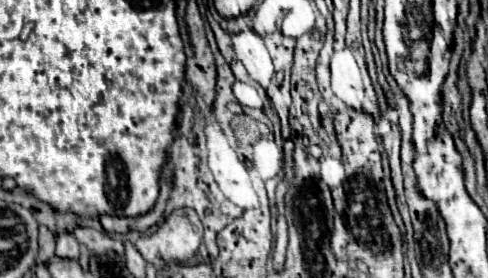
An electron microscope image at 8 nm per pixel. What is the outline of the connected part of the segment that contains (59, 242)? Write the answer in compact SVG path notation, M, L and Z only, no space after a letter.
M60 233L56 237L56 255L78 259L78 241L72 233Z

